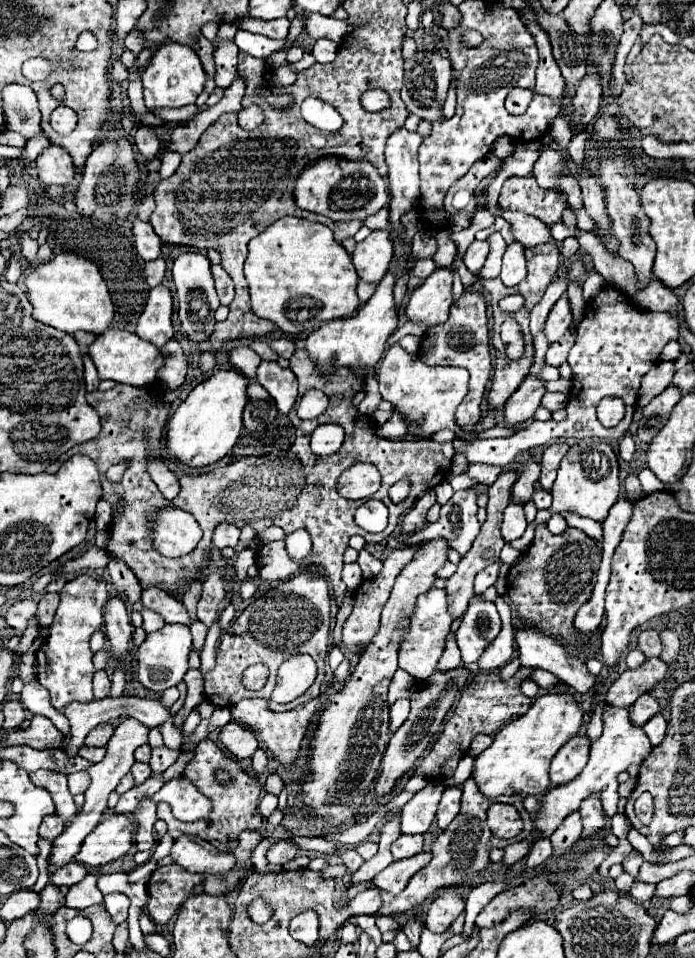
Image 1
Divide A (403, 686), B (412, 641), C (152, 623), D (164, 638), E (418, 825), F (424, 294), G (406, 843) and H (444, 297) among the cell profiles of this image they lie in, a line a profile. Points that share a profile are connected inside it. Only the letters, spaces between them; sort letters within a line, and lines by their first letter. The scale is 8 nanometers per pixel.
A
B
C
D
E
F H
G

